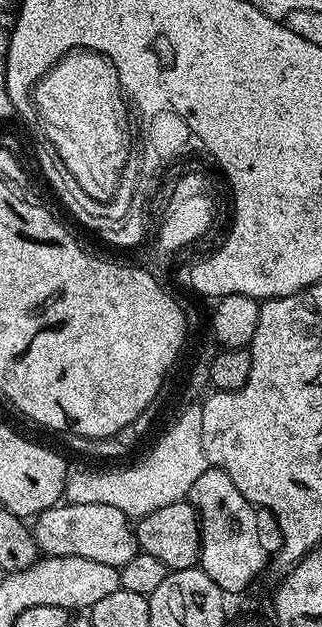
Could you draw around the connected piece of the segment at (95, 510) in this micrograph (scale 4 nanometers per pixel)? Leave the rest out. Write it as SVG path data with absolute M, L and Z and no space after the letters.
M62 501L36 516L31 530L42 556L87 557L87 561L100 561L119 569L139 553L134 524L115 505L75 505Z

